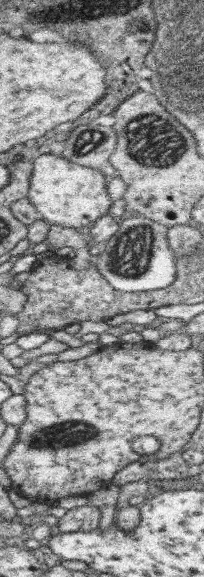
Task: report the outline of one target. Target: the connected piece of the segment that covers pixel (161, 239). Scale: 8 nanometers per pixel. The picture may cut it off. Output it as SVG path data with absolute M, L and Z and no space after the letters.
M125 215L118 221L116 232L106 239L106 246L99 255L99 259L107 261L107 263L97 263L96 270L103 275L113 289L122 292L153 291L173 285L175 277L174 255L169 249L166 233L167 228L164 225L151 221L148 217Z

